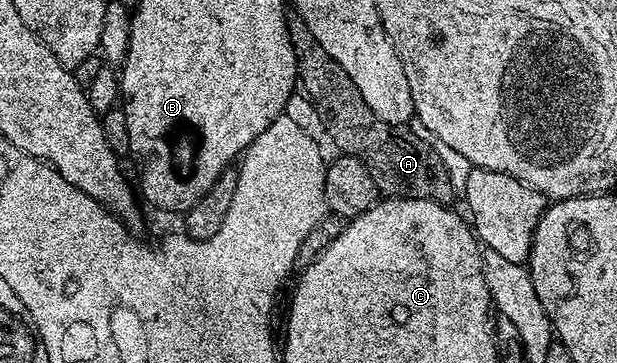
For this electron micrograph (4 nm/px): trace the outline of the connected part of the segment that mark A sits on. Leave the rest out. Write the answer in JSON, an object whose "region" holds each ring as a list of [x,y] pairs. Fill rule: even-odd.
{"region":[[[294,16],[290,20],[289,42],[295,51],[300,88],[319,111],[328,140],[333,140],[344,156],[359,159],[359,163],[371,171],[371,179],[375,179],[378,190],[386,198],[431,199],[441,205],[449,205],[451,199],[454,200],[447,161],[432,149],[429,141],[419,139],[408,128],[383,123],[383,119],[363,103],[363,95],[359,95],[359,87],[351,83],[351,75],[319,47],[302,17]]]}

